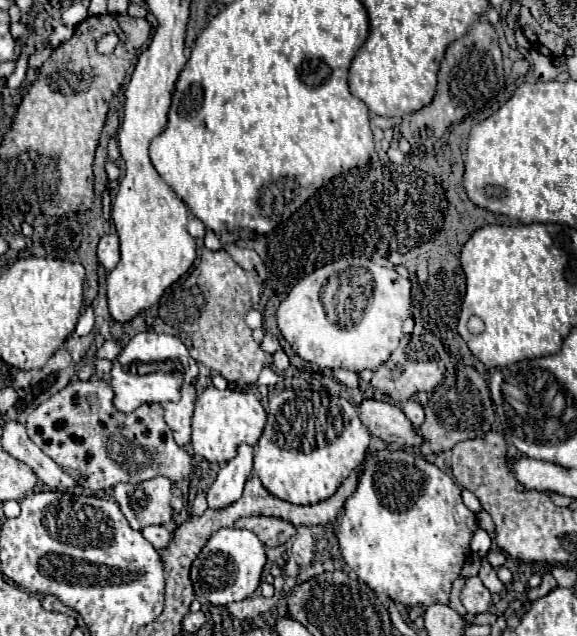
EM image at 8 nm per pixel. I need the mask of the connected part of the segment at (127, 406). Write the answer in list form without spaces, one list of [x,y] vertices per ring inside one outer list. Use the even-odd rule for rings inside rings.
[[[143,332],[137,334],[115,358],[111,368],[111,386],[115,392],[115,408],[119,412],[131,412],[145,402],[177,402],[179,390],[185,382],[193,382],[199,374],[197,362],[189,356],[185,344],[171,334]]]

